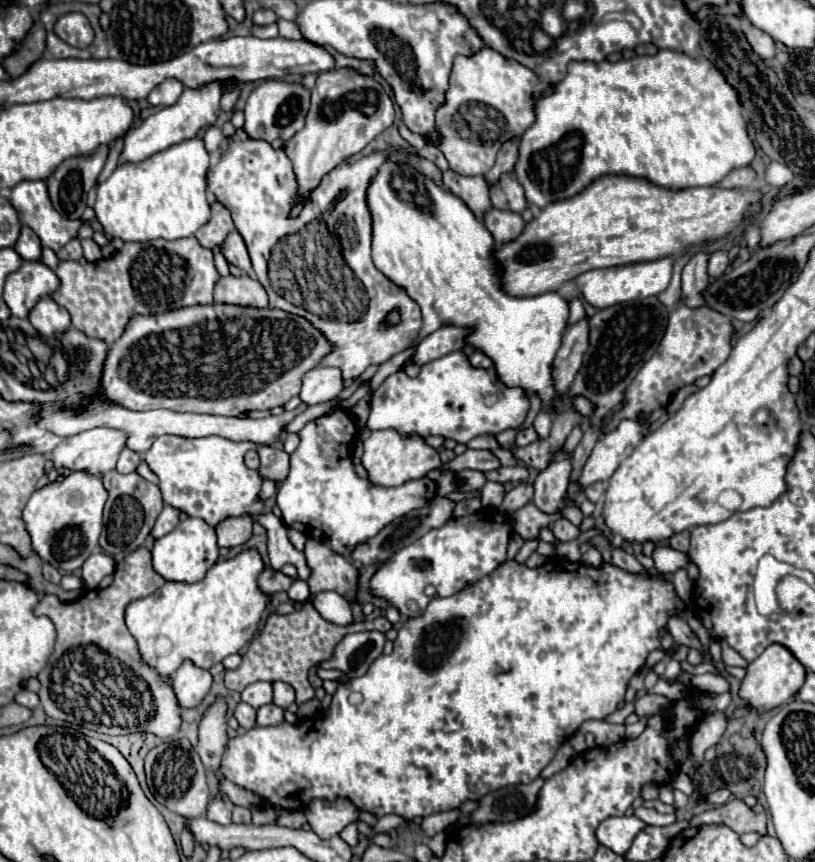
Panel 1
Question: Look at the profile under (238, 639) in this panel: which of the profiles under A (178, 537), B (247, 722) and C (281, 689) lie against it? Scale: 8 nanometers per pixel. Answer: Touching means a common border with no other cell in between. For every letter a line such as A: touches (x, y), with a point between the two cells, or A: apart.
A: touches (198, 580)
B: apart
C: apart

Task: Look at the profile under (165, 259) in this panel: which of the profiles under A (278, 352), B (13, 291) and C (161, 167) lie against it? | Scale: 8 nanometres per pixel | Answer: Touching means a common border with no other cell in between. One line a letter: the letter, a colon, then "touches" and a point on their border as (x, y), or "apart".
A: touches (157, 314)
B: touches (59, 283)
C: touches (160, 238)

